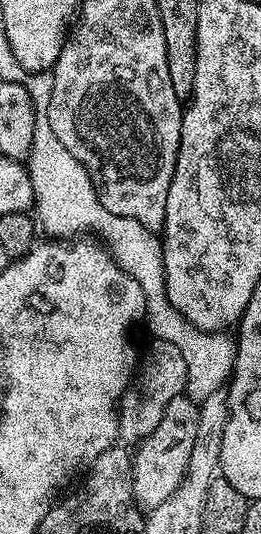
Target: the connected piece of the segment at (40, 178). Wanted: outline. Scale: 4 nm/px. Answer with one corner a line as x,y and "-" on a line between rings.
49,71
35,72
25,78
26,93
29,94
35,109
38,109
34,113
28,171
36,197
36,213
38,212
36,220
41,231
43,228
47,232
45,235
50,238
74,238
70,236
76,235
77,232
99,232
118,267
123,268
138,283
144,294
146,299
144,324
150,327
151,337
154,340
172,342
172,346
176,346
176,350
180,350
181,356
184,357
185,395
191,396
194,402
201,402
211,394
216,394
216,390
229,381
230,373
234,370
234,359
238,349
235,337
229,331
202,332
170,305
166,297
162,246
155,233
140,226
140,222
132,218
124,218
104,210
88,170
84,170
84,166
80,166
80,162
76,162
76,158
68,154
68,149
60,143
60,138
56,138
45,111
42,111
50,101
53,75

